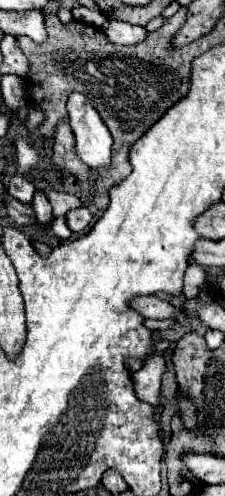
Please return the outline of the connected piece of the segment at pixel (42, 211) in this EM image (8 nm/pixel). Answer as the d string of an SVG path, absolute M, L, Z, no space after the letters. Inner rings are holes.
M35 192L35 196L33 196L33 210L37 214L37 222L39 224L49 224L53 220L53 208L51 208L51 204L45 198L43 192Z

